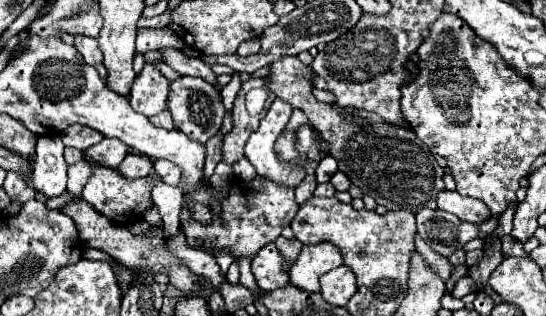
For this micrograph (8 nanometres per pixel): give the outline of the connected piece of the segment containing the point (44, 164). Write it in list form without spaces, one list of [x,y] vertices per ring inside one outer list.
[[[60,135],[40,137],[36,143],[32,185],[44,197],[58,197],[66,191],[68,165],[62,153],[64,153],[64,143],[60,141]]]

